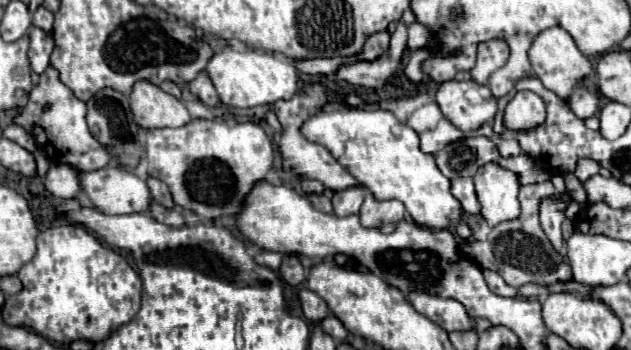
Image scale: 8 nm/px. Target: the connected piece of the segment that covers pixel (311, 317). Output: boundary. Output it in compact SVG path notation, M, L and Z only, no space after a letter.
M302 289L300 291L300 303L302 303L302 311L304 311L304 317L308 321L314 321L314 323L320 323L322 319L328 317L328 305L324 303L324 299L320 299L314 291L310 289Z

